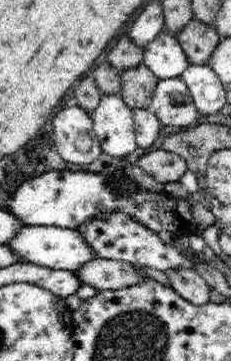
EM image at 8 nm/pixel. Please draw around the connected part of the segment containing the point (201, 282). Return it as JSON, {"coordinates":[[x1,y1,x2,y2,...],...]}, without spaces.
{"coordinates":[[174,268,164,273,169,278,171,287,188,302,202,306,210,301,211,286,195,270]]}

